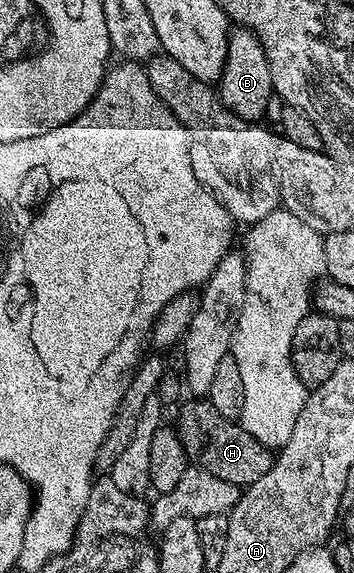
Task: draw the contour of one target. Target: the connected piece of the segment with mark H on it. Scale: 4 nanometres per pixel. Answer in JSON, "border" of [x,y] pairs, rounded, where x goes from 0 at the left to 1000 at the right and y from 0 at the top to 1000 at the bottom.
{"border":[[[523,702],[506,712],[508,726],[492,736],[492,750],[514,770],[514,784],[531,794],[534,810],[605,825],[605,832],[627,832],[627,839],[650,839],[681,853],[701,852],[718,839],[729,839],[729,832],[751,832],[751,825],[763,825],[774,794],[760,782],[706,763],[706,756],[695,756],[695,749],[669,733],[619,724],[599,712],[596,702],[542,702],[554,703]]]}

